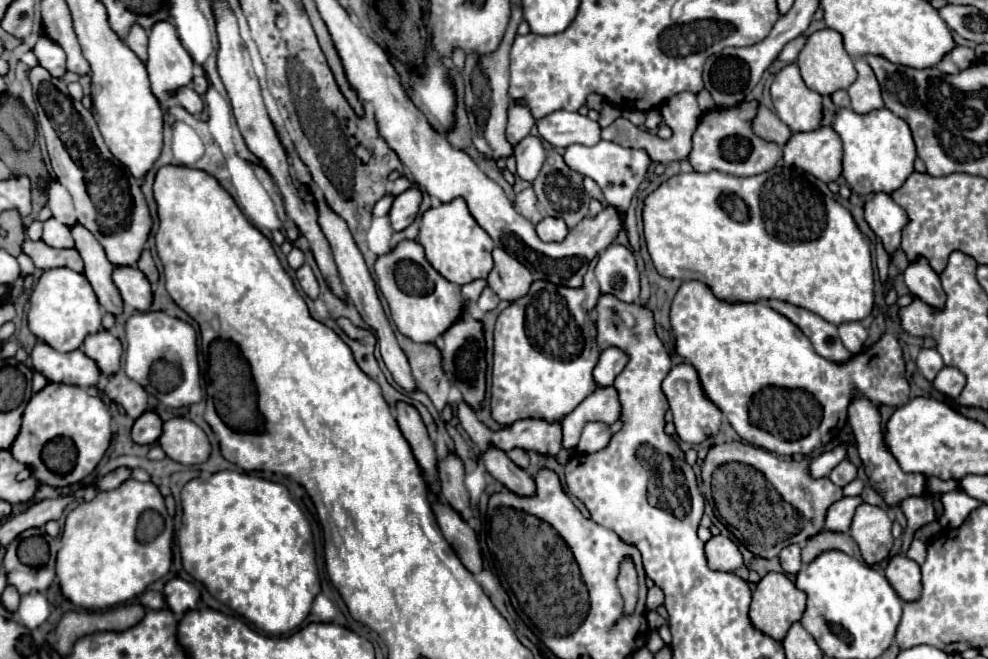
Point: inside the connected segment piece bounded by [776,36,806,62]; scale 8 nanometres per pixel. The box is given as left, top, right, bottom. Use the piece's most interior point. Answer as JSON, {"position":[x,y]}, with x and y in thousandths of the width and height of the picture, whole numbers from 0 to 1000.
{"position":[801,76]}

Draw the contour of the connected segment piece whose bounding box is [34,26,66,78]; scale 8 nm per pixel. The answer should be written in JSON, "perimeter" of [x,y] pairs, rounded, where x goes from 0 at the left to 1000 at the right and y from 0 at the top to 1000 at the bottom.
{"perimeter":[[[38,42],[38,64],[34,70],[34,82],[38,88],[38,97],[45,100],[53,115],[63,118],[67,109],[67,82],[61,67],[53,64],[53,58],[47,55],[47,46]]]}

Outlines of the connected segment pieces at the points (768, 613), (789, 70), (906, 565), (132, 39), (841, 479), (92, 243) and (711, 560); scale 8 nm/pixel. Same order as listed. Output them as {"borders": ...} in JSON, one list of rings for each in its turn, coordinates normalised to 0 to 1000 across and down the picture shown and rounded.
{"borders":[[[[777,868],[763,892],[761,898],[761,917],[759,917],[759,941],[761,947],[781,965],[783,971],[791,971],[798,959],[798,953],[812,938],[812,929],[816,923],[816,901],[806,892],[804,883],[800,883],[794,871],[789,868]]],[[[796,97],[779,131],[787,179],[802,200],[826,197],[832,179],[832,146],[818,137],[806,97]]],[[[909,841],[905,847],[901,847],[899,859],[897,859],[897,877],[903,886],[903,892],[907,895],[907,901],[921,914],[927,910],[931,904],[933,886],[931,886],[931,859],[921,850],[915,841]]],[[[134,36],[132,49],[128,52],[126,64],[140,82],[142,91],[148,91],[148,70],[150,70],[150,49],[142,36]]],[[[852,698],[842,716],[840,716],[840,722],[838,722],[846,737],[850,737],[850,741],[854,741],[856,734],[860,734],[864,725],[866,725],[866,707],[864,704],[860,704],[858,698]]],[[[77,337],[77,343],[71,343],[71,352],[77,367],[75,376],[81,382],[83,395],[85,395],[85,419],[93,431],[93,437],[99,449],[99,458],[105,464],[107,473],[121,476],[123,473],[123,452],[113,428],[115,404],[107,392],[105,376],[95,361],[95,355],[91,349],[87,349],[81,337]]],[[[731,810],[715,822],[715,847],[721,865],[731,865],[731,868],[743,868],[753,856],[747,829]]]]}

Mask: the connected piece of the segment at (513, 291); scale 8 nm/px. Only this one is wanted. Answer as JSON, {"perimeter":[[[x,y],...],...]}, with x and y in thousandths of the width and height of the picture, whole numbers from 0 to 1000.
{"perimeter":[[[500,376],[500,407],[494,419],[494,434],[504,446],[504,452],[520,458],[522,452],[534,446],[536,431],[536,410],[522,392],[514,388],[510,379]]]}

